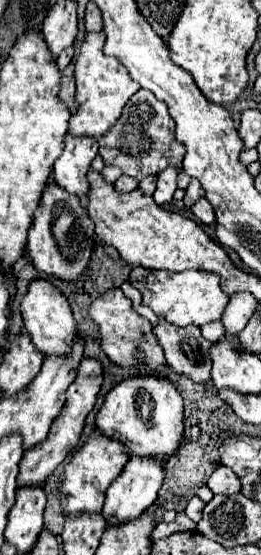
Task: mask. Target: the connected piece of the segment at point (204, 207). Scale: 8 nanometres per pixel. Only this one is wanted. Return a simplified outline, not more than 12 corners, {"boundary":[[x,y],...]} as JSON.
{"boundary":[[207,199],[191,207],[193,215],[205,225],[215,221],[213,207]]}

